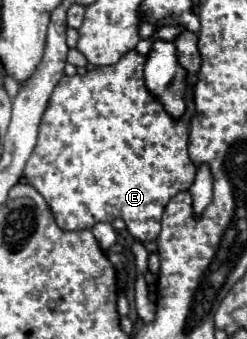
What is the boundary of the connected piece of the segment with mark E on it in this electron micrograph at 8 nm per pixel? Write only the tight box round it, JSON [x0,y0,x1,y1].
[24,51,196,241]

